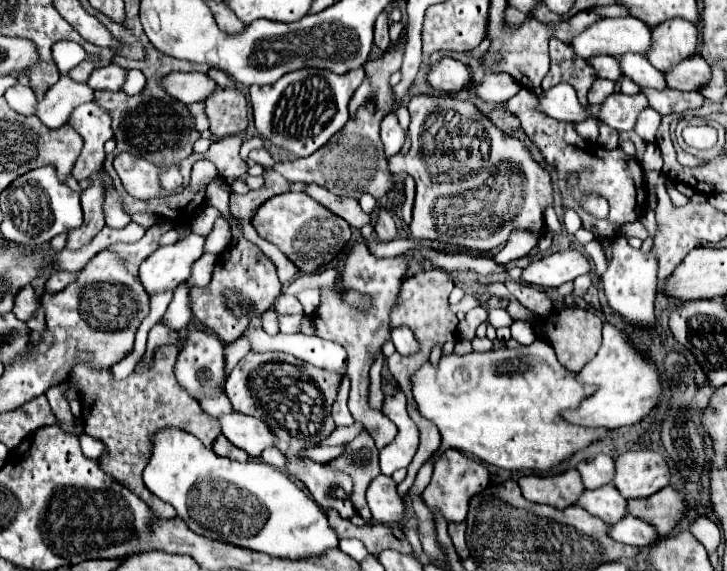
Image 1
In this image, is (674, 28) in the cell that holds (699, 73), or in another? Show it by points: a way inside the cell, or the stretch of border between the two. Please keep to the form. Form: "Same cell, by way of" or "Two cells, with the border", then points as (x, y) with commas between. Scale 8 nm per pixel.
Two cells, with the border (663, 72), (668, 71), (675, 63), (680, 63), (683, 59), (689, 58), (699, 51)

